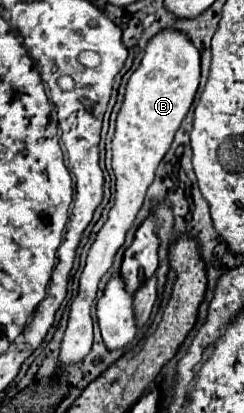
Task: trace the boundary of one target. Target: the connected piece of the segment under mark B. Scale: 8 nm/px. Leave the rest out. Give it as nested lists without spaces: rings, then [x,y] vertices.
[[[180,31],[158,33],[148,43],[140,67],[128,79],[124,103],[118,111],[116,131],[112,137],[112,169],[116,175],[116,199],[108,213],[106,223],[98,231],[96,241],[92,243],[86,257],[86,267],[80,275],[78,295],[74,297],[68,315],[68,327],[58,361],[58,373],[66,371],[72,363],[82,361],[90,353],[92,347],[90,309],[98,291],[98,283],[102,275],[110,269],[118,247],[124,243],[126,231],[132,227],[136,213],[142,207],[144,195],[150,183],[154,181],[156,167],[162,161],[164,153],[170,149],[174,133],[178,131],[182,119],[186,117],[194,101],[198,79],[200,79],[200,53]]]

